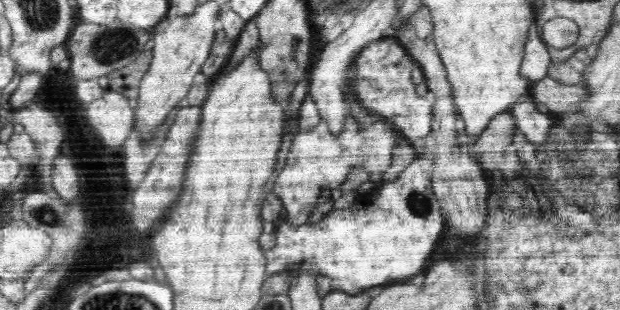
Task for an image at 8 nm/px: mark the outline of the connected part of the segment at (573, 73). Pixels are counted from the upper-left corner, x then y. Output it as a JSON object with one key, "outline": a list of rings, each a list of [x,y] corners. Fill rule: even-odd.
{"outline":[[[594,45],[586,48],[586,50],[578,50],[560,65],[551,63],[547,68],[547,75],[560,84],[567,84],[568,86],[578,84],[582,80],[582,70],[586,70],[586,66],[590,66],[590,62],[594,62],[595,53],[596,46]]]}

